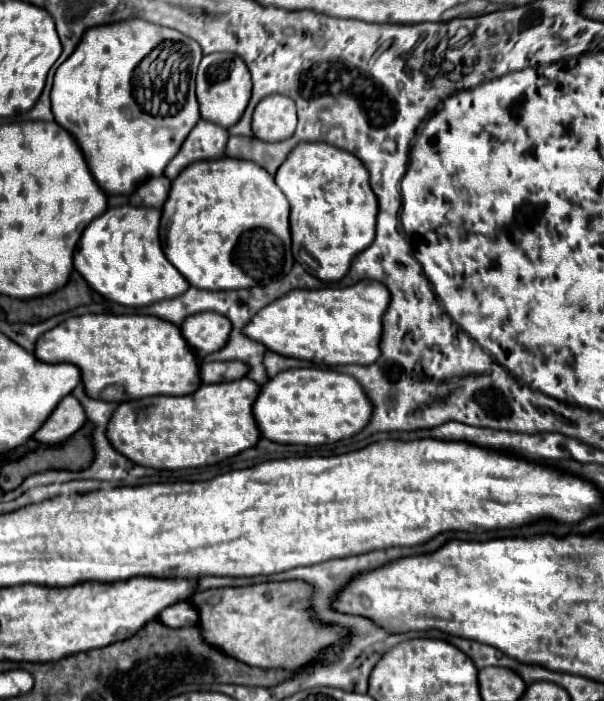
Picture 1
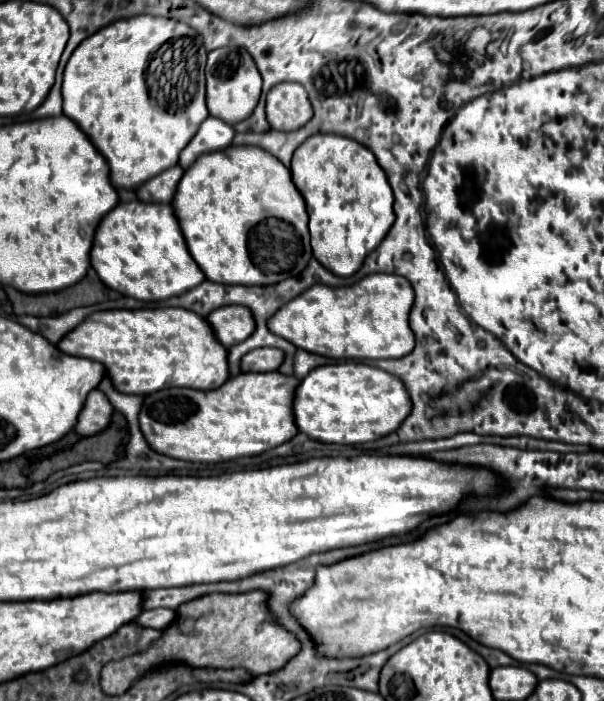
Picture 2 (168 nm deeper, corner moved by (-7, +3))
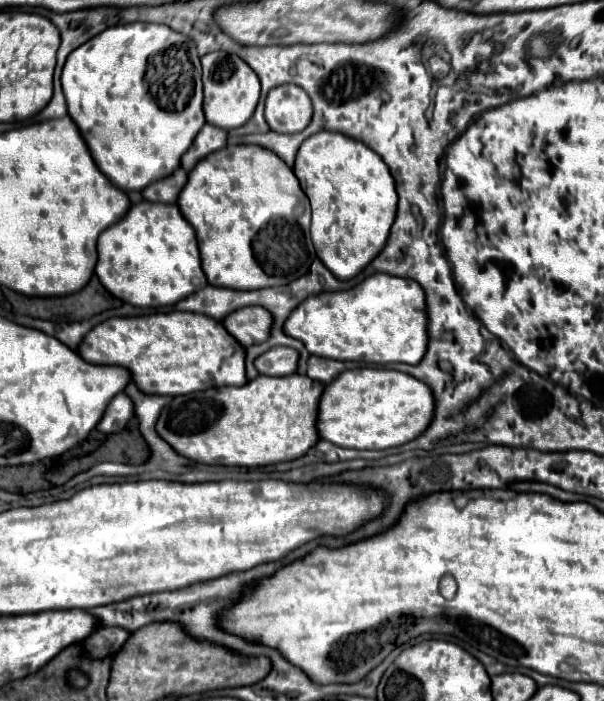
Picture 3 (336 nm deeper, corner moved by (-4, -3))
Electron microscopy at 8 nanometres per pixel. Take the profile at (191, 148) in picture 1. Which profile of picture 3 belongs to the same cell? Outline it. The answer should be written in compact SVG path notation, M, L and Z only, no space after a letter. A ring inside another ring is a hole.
M205 124L205 126L201 128L201 132L197 134L195 142L191 144L191 148L183 154L183 158L181 158L181 168L183 168L185 172L189 172L203 156L207 156L207 154L223 148L225 144L227 144L227 132L221 130L221 128L217 128L217 126Z

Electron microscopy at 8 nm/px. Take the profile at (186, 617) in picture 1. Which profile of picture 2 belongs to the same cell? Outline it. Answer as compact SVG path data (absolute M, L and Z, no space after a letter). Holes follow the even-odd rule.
M168 608L146 610L146 612L142 612L138 618L134 618L132 622L136 622L138 626L146 626L146 628L164 630L166 626L170 626L170 624L174 622L174 610L168 610Z

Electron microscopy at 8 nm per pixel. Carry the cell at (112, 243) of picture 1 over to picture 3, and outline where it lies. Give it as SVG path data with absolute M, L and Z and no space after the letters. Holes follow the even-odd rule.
M145 200L139 204L133 204L119 222L111 224L107 230L99 234L97 254L99 258L97 258L95 274L99 276L101 284L115 298L129 302L133 306L139 306L139 308L145 308L145 306L157 308L157 306L177 304L179 300L207 286L207 278L199 262L199 248L197 248L195 232L189 226L189 222L183 218L183 214L179 212L177 204L147 204Z

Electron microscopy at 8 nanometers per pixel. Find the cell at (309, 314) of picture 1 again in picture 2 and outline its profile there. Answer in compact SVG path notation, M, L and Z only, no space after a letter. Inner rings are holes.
M370 274L356 284L342 288L314 284L284 304L268 320L268 328L288 342L294 342L294 346L328 358L400 358L410 354L416 346L408 320L412 304L414 290L404 276Z

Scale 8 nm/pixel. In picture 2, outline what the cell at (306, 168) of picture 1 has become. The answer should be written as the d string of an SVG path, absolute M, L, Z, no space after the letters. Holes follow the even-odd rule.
M314 134L294 152L292 180L306 200L314 258L336 276L352 276L358 272L364 258L384 240L390 226L394 224L394 194L382 166L374 160L374 154L366 146L346 136Z

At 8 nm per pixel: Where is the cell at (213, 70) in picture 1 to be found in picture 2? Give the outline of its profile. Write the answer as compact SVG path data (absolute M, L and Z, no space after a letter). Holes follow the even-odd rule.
M218 48L208 52L206 102L214 118L224 120L226 124L238 124L246 120L260 100L260 90L262 90L260 72L252 56L244 48Z

